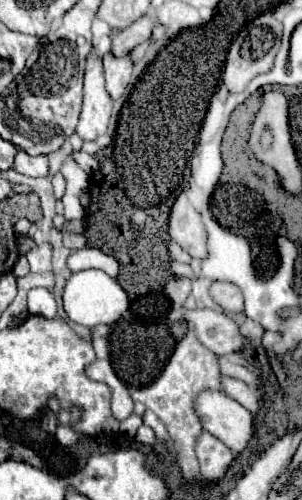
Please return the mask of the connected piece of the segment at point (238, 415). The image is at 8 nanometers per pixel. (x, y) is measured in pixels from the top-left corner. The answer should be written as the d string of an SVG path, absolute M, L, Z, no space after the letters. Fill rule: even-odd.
M204 391L196 399L198 417L208 433L226 443L236 455L254 435L254 415L220 391Z

